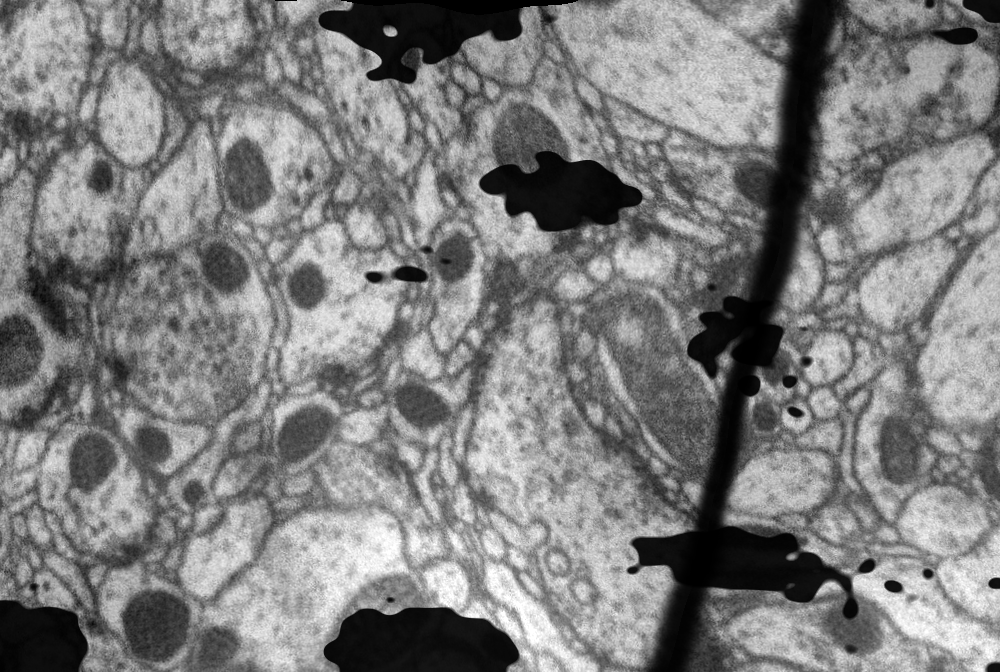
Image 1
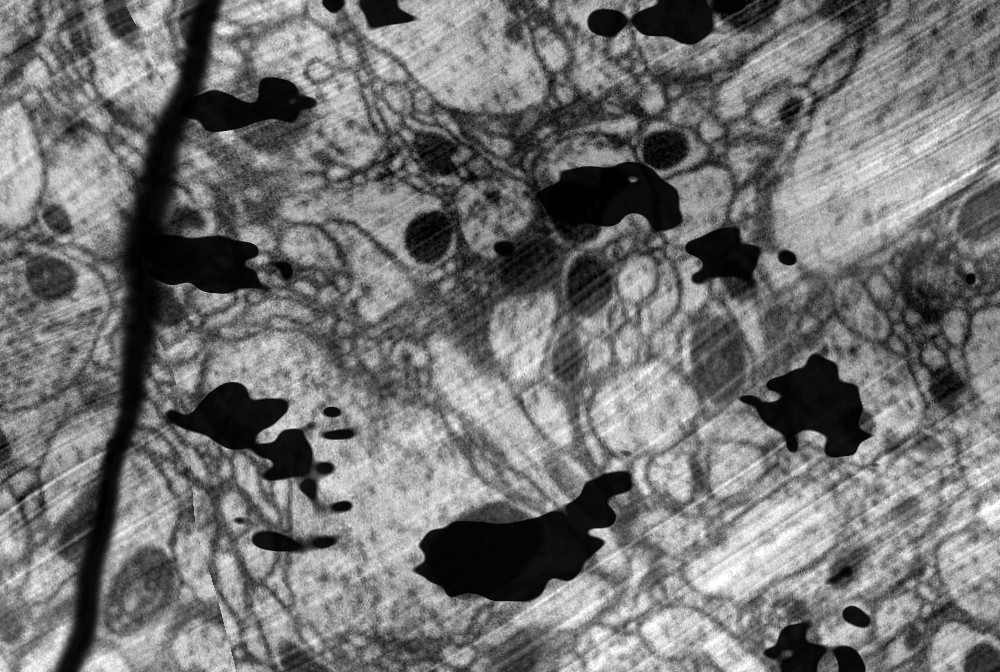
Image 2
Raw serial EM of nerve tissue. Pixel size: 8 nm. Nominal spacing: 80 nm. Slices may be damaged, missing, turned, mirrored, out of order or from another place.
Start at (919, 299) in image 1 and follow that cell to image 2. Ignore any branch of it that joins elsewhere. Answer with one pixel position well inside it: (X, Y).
(692, 205)

